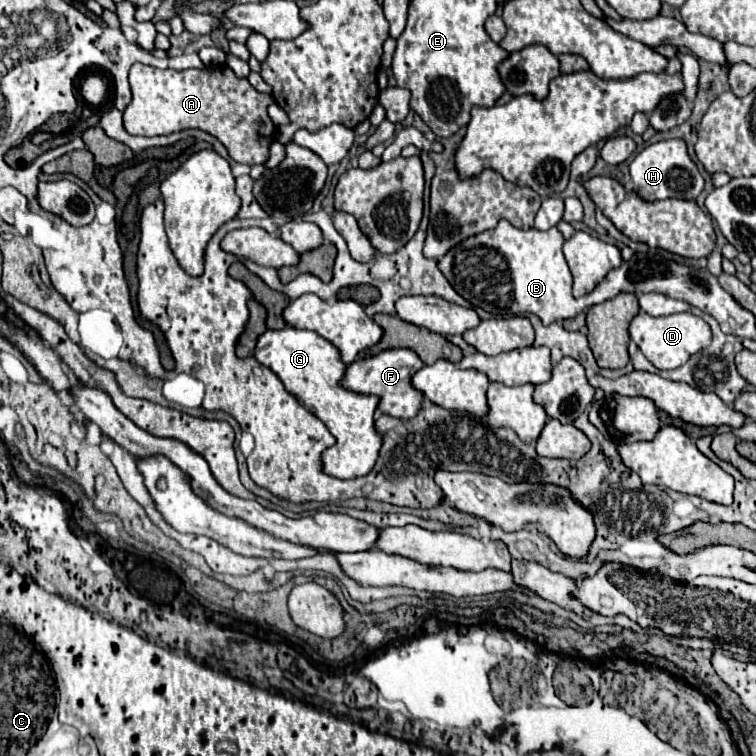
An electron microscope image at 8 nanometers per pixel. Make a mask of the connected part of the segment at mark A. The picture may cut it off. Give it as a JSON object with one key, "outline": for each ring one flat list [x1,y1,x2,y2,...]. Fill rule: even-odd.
{"outline":[[133,64,129,70,129,84,133,92,131,104,123,112,123,126,133,136,161,136,173,134,187,128,199,128,215,136,229,152,235,162,241,164,263,164,267,160,267,148,273,142,275,126,267,116,267,106,273,102,269,94,259,94,247,78,237,78,227,64,199,70,159,70,145,64]]}

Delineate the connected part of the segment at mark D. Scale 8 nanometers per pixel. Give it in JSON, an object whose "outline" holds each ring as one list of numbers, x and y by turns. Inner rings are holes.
{"outline":[[639,312,629,324,629,336,639,346,639,350,647,356,647,360,659,370,679,368,689,360,691,354,695,354,711,344,709,324,703,318,693,316,691,312,681,312,681,314,661,316,661,318,653,318,645,312]]}

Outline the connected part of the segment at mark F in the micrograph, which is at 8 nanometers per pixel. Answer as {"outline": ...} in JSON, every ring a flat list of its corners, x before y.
{"outline":[[383,350,377,356,371,358,363,358,363,360,355,360,351,364,347,364,347,370,343,374,343,386,351,392,357,394,375,394,379,396,379,406,377,410,381,414,393,416,393,418,413,418,423,402,421,392,417,392,411,386,411,376,423,368,423,362,419,360,419,356,413,350]]}

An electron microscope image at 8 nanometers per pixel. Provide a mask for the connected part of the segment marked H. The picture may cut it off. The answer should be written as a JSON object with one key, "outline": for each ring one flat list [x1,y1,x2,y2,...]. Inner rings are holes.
{"outline":[[661,140,657,144,643,148,629,164,629,174,633,180,633,190,643,200,665,200,665,198,695,200,703,190,703,176,689,158,683,140]]}

